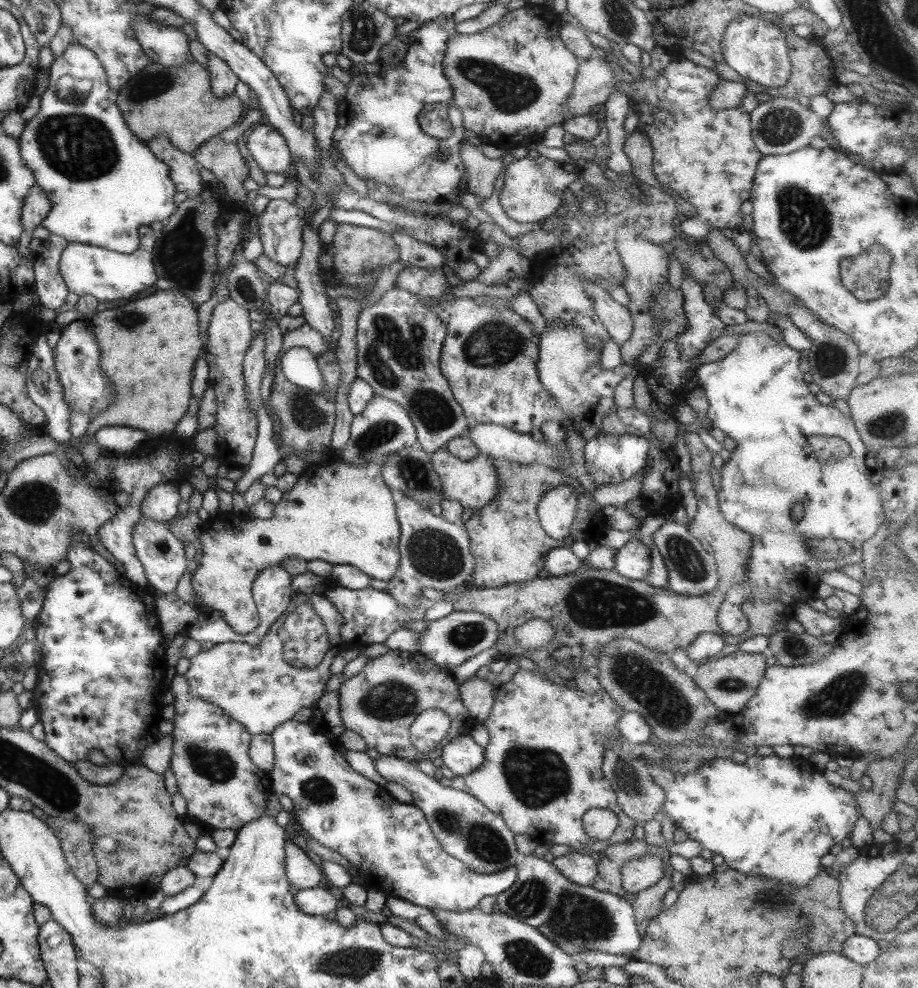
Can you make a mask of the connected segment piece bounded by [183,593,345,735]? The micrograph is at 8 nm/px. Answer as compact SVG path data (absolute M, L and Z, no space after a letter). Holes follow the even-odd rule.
M302 593L291 594L289 605L269 625L265 636L257 646L246 645L244 642L223 642L212 646L210 650L199 650L198 654L189 660L189 668L183 674L186 678L187 692L192 697L200 698L202 701L218 706L227 716L242 724L251 735L257 733L269 733L275 726L292 719L292 716L299 709L311 707L316 700L324 693L325 682L329 675L329 666L337 655L340 648L345 648L339 631L342 625L342 616L337 609L327 601L323 595L305 595ZM309 602L316 614L321 618L323 626L328 634L328 648L321 663L313 669L293 668L283 661L282 642L277 637L277 628L281 626L288 612L302 603Z

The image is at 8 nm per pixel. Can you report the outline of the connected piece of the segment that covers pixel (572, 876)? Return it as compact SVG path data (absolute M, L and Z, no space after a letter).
M569 851L563 856L553 857L550 862L569 882L585 886L591 884L596 875L596 864L588 854Z

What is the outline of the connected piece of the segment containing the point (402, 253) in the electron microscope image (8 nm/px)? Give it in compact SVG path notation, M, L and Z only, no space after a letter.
M397 230L390 235L398 246L398 260L401 260L401 262L407 262L408 266L417 268L434 269L444 267L442 265L444 256L436 248L417 242L413 237Z

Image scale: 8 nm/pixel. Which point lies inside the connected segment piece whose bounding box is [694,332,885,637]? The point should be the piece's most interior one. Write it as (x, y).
(756, 395)

